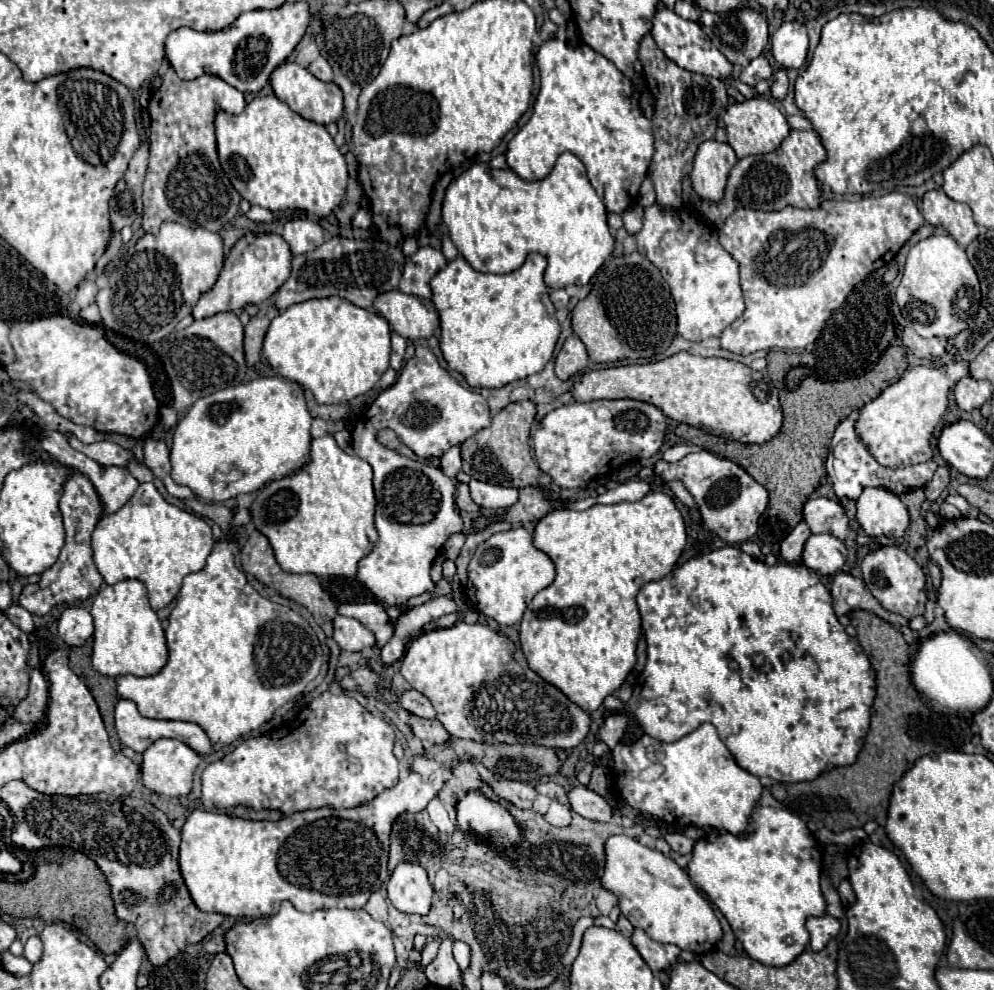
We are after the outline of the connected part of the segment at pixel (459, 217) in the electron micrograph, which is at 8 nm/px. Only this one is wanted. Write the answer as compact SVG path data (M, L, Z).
M572 152L560 154L552 172L536 182L518 178L518 174L510 168L496 170L486 162L476 162L466 172L462 172L460 178L454 178L450 182L444 194L442 208L442 220L448 226L448 234L454 246L470 262L470 266L480 272L508 274L520 268L530 252L538 252L548 262L544 282L550 288L566 288L568 284L584 286L604 264L604 260L614 252L614 238L606 224L606 208L588 182L584 164Z

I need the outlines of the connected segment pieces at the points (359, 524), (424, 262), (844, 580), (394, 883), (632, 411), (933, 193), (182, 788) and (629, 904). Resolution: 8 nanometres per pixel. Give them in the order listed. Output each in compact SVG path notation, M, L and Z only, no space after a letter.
M326 434L326 436L322 436L322 438L314 438L314 440L312 440L312 444L310 444L310 460L308 460L302 468L298 468L296 472L284 476L282 480L270 482L268 486L264 486L264 488L256 494L256 498L254 498L252 506L250 506L250 508L252 508L250 512L252 512L252 524L254 524L254 528L256 528L258 532L262 532L262 534L270 540L270 546L274 548L276 560L278 560L278 564L280 564L286 572L296 572L296 574L310 572L310 574L316 574L316 576L346 576L346 578L350 578L350 576L356 574L358 562L360 562L364 556L370 554L370 550L374 548L374 544L376 544L376 540L378 540L378 532L376 532L376 528L374 528L374 506L376 506L376 498L374 498L374 488L372 488L372 468L370 468L370 464L368 464L366 460L358 458L358 456L346 454L346 452L334 442L332 434Z
M430 246L420 248L404 264L404 272L400 278L400 290L406 294L420 296L420 298L432 298L430 280L444 266L446 266L446 258L440 250L430 248Z
M838 572L832 580L830 580L830 586L828 586L830 594L832 594L832 606L834 606L834 612L838 616L844 616L852 610L868 610L868 612L874 612L876 616L884 618L886 622L894 624L894 626L900 626L900 624L908 624L908 620L904 620L900 614L894 614L894 612L888 612L880 606L880 602L868 592L868 588L864 586L862 578L854 578L850 574L844 574L844 572Z
M400 862L388 880L390 902L406 914L428 914L432 904L432 886L426 870L416 862Z
M596 400L588 404L568 404L560 406L552 412L548 412L538 428L532 432L532 448L534 448L534 458L540 470L552 476L554 484L560 488L578 488L588 484L592 478L606 474L610 466L622 464L628 458L650 458L654 456L666 434L666 416L662 414L660 408L648 404L648 402L638 402L638 400Z
M928 190L922 196L922 216L928 224L942 226L962 248L978 236L978 226L972 218L970 206L948 198L944 190Z
M158 738L156 742L152 742L152 746L148 746L148 750L142 752L142 764L140 764L142 782L152 792L164 796L186 796L192 790L192 774L200 764L200 760L202 758L184 742L174 738Z
M622 834L608 838L604 844L604 858L606 864L600 882L618 898L622 914L634 928L642 928L656 942L676 944L678 948L690 950L698 956L716 948L722 938L722 928L714 910L700 896L688 874L670 858Z

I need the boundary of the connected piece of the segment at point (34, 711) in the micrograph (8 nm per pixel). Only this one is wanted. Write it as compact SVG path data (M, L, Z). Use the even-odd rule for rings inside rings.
M40 668L30 670L30 692L16 706L18 722L42 722L48 708L48 682Z

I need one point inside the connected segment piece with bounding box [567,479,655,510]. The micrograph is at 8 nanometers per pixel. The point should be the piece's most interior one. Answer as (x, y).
(633, 491)

